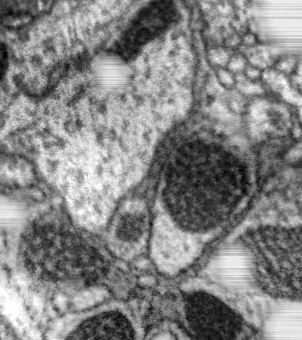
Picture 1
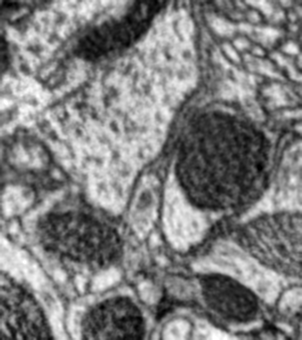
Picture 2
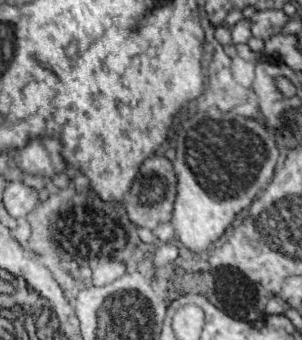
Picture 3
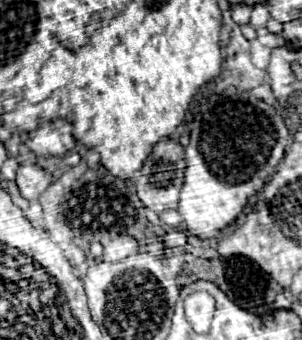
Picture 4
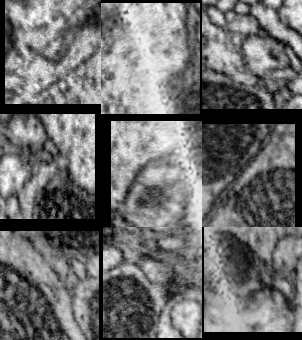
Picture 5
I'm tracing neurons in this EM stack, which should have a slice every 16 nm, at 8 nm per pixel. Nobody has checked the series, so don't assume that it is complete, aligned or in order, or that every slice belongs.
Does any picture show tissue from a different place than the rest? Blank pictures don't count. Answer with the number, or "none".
none

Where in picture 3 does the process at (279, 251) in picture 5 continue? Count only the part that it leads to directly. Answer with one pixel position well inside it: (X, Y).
(294, 292)

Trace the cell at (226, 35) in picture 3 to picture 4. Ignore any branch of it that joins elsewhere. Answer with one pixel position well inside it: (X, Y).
(241, 14)

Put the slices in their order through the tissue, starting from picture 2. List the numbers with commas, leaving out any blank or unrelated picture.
2, 5, 1, 4, 3

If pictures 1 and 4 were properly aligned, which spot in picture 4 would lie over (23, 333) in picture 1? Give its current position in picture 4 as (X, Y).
(67, 283)

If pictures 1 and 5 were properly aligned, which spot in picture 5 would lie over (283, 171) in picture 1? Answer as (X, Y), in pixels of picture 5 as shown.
(296, 101)

